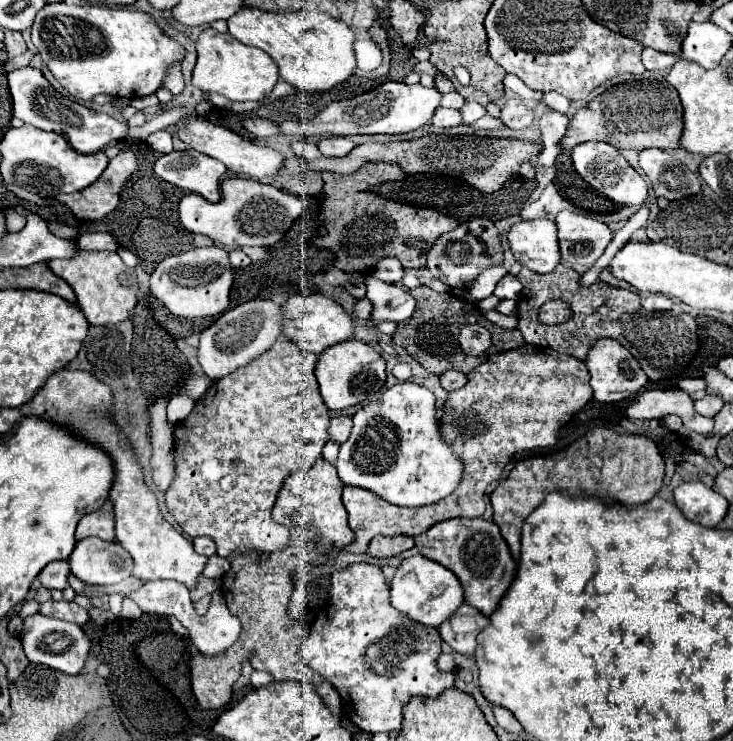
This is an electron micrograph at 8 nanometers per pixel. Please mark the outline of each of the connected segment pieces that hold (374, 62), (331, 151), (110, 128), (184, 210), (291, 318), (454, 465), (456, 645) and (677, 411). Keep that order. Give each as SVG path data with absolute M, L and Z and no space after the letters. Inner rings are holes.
M358 39L354 43L354 53L362 71L372 71L382 63L382 53L372 39Z
M324 137L318 141L318 147L326 157L344 157L356 147L356 143L348 137Z
M18 67L8 73L8 85L10 85L10 95L12 95L12 113L14 117L22 119L24 123L30 123L38 129L44 131L54 131L68 137L70 145L78 153L96 153L104 147L108 147L114 141L120 141L126 137L128 127L114 117L106 113L96 113L64 95L60 95L48 79L42 75L40 69L36 67Z
M226 179L222 183L222 199L218 203L210 203L196 193L188 193L180 201L180 223L200 235L208 235L216 245L246 247L246 245L274 245L278 243L290 225L304 213L306 201L300 195L280 191L274 185L266 185L254 179Z
M314 293L314 295L292 295L284 305L282 305L282 313L284 313L284 327L282 333L288 339L294 339L304 351L312 351L312 353L322 353L324 349L348 341L350 337L354 337L354 323L356 319L344 311L344 307L334 301L332 297Z
M418 383L390 387L378 403L352 417L352 433L338 453L338 477L344 485L368 489L398 507L424 507L452 495L462 481L464 463L442 441L436 419L436 397Z
M464 603L450 619L446 619L446 623L438 627L438 631L456 653L474 659L476 637L484 627L488 627L488 617Z
M652 389L640 393L632 405L622 409L626 419L662 419L666 415L678 415L688 431L710 433L714 429L714 419L706 419L694 411L694 401L686 391L680 389Z

